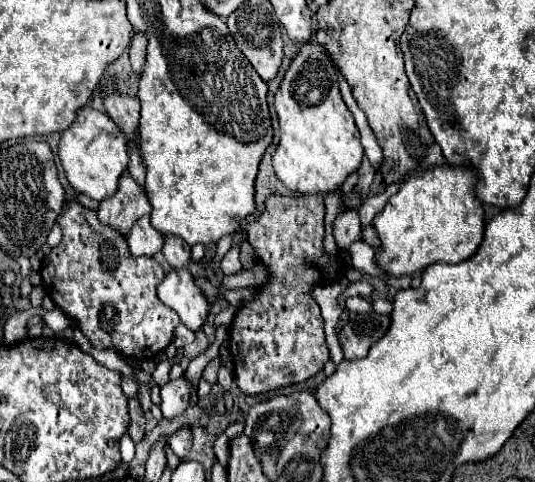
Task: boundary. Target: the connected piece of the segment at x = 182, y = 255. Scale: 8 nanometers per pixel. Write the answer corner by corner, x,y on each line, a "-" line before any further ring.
167,235
163,245
163,255
173,269
181,269
191,263
191,247
173,235

